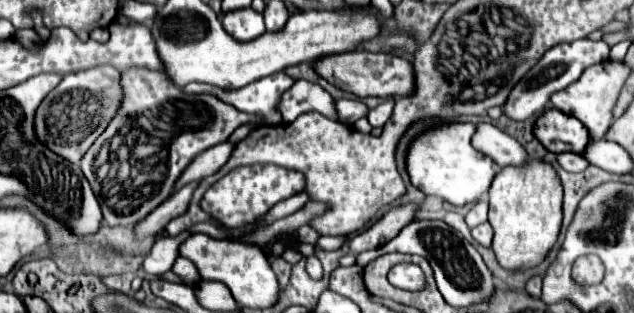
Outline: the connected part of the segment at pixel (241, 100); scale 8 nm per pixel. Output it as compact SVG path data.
M276 72L266 78L260 78L240 90L222 90L210 84L188 84L182 88L186 94L214 94L218 100L234 106L240 112L262 114L268 124L282 122L278 112L280 96L294 84L294 80L286 72Z

